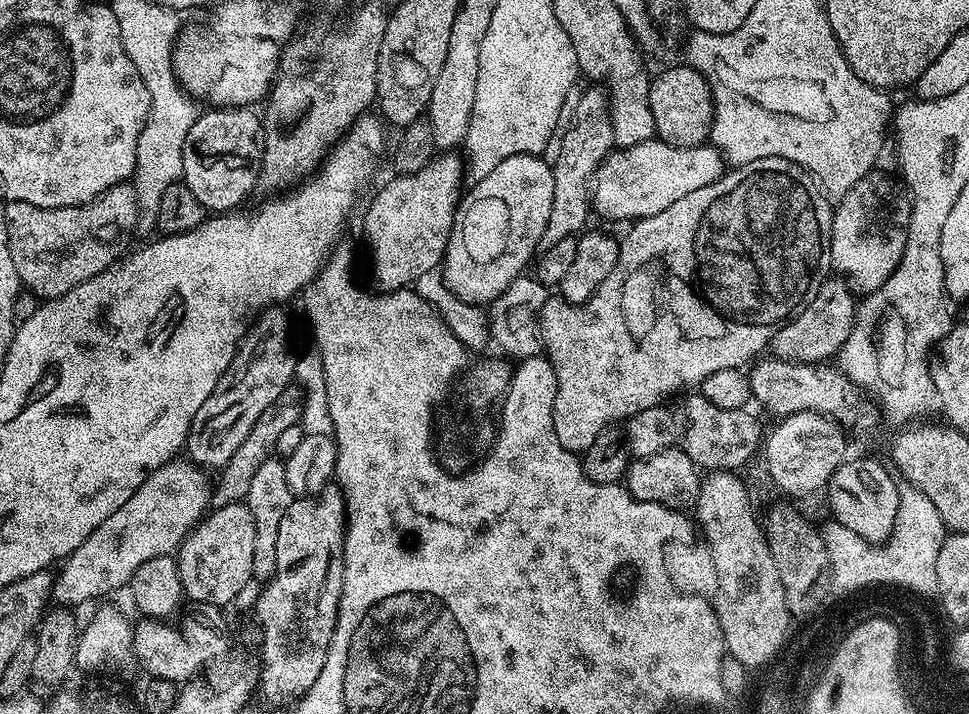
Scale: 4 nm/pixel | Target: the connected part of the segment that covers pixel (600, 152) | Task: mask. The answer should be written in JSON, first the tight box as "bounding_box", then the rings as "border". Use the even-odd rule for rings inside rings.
{"bounding_box":[540,86,616,248],"border":[[[588,86],[580,94],[580,101],[573,110],[568,127],[560,137],[561,149],[552,164],[554,174],[554,206],[550,206],[550,222],[540,239],[540,248],[554,246],[562,238],[576,236],[585,231],[584,223],[590,216],[590,185],[600,164],[613,151],[616,139],[612,129],[612,119],[608,113],[608,94],[603,87]]]}

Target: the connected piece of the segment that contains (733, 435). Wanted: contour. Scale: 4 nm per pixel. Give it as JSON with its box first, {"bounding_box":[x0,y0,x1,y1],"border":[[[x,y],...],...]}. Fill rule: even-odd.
{"bounding_box":[626,394,762,470],"border":[[[703,394],[688,396],[684,404],[678,405],[673,412],[667,412],[664,406],[657,406],[628,417],[626,447],[633,457],[638,457],[649,456],[661,446],[673,444],[701,469],[740,470],[755,452],[757,455],[762,444],[760,424],[750,413],[742,408],[722,410],[722,406],[714,406],[714,402],[707,400]]]}

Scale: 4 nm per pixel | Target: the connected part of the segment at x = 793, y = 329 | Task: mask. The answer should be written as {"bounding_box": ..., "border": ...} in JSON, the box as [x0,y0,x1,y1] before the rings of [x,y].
{"bounding_box":[770,278,858,364],"border":[[[835,278],[836,280],[825,279],[816,297],[804,307],[802,314],[798,314],[789,319],[787,324],[783,324],[774,334],[770,345],[770,352],[775,359],[794,362],[795,364],[814,364],[828,360],[837,355],[841,346],[850,338],[852,329],[858,323],[856,316],[856,300],[853,289],[847,280]]]}

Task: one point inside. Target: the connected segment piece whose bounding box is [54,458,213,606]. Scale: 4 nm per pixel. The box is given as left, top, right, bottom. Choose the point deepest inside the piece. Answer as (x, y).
(168, 504)

